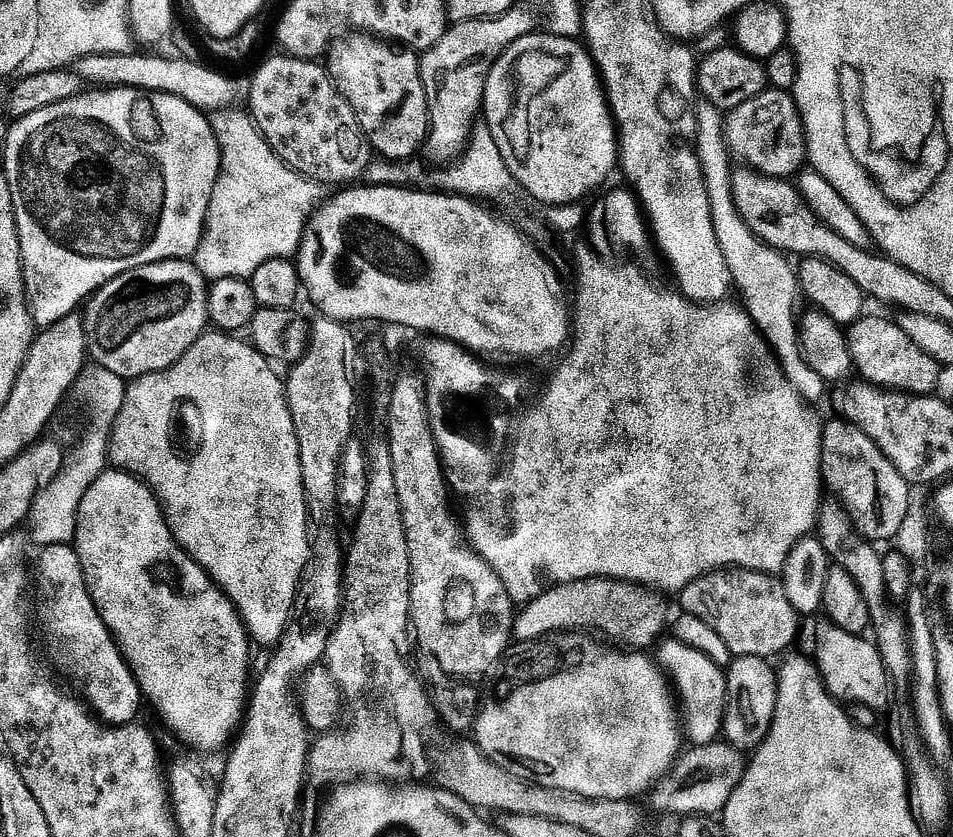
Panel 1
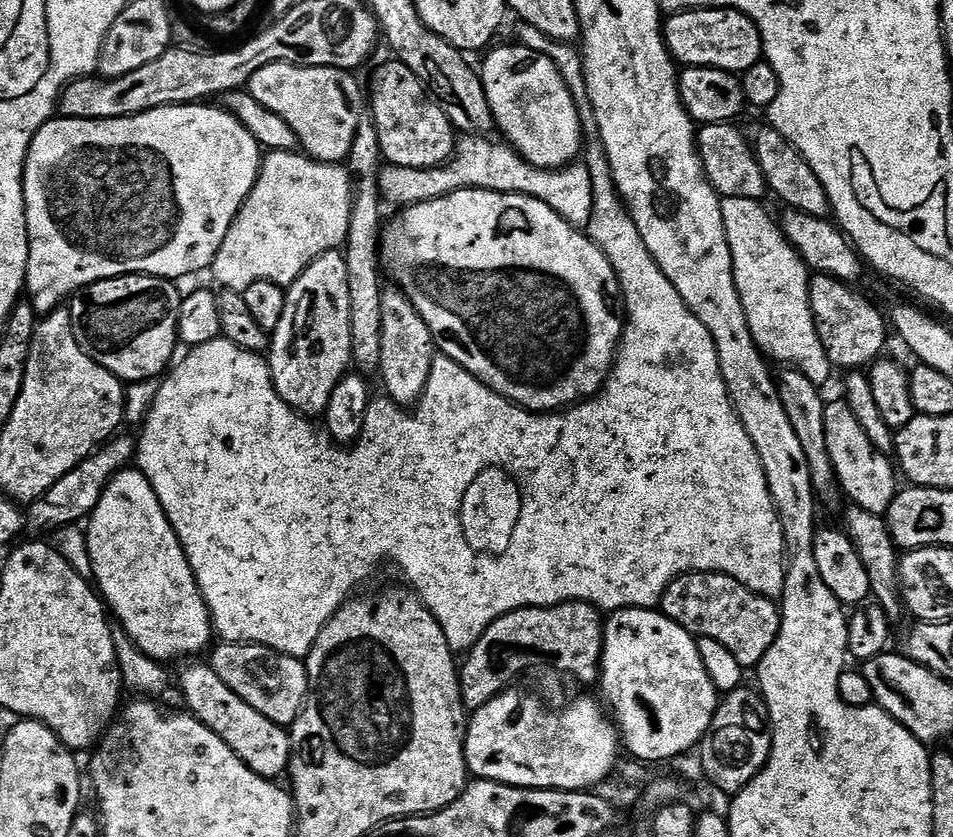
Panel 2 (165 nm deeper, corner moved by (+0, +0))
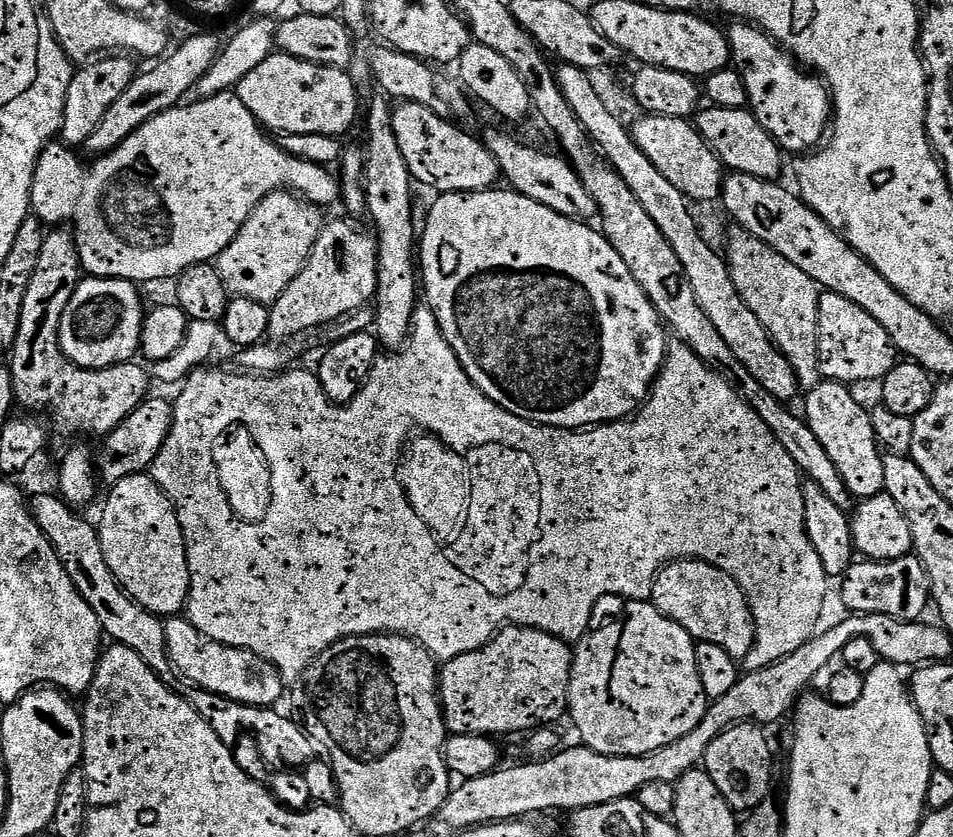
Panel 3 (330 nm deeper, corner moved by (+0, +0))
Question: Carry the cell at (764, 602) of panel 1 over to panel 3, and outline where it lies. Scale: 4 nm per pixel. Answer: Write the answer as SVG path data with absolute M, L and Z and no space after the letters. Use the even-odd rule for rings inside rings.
M675 560L656 575L650 602L666 618L678 622L693 640L701 644L714 642L737 662L743 662L756 645L756 623L748 599L738 582L718 566L701 560Z

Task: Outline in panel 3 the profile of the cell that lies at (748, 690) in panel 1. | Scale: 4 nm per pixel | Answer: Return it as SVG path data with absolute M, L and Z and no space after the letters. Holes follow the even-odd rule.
M755 723L734 724L725 729L720 736L714 738L705 752L702 767L710 774L714 786L718 786L718 794L726 798L726 802L737 814L747 814L752 809L757 808L763 800L769 799L772 788L772 748L768 745L768 740L764 737L765 729Z

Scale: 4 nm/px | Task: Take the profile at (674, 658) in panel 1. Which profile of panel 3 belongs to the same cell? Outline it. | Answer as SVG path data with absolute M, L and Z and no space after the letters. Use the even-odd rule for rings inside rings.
M633 600L623 605L624 613L617 620L612 620L609 624L604 624L601 628L593 627L575 645L572 654L572 673L568 683L568 716L576 723L576 728L580 731L579 743L585 748L596 751L598 754L606 756L648 756L653 752L662 750L663 747L670 746L677 742L683 735L690 734L692 730L707 714L710 701L708 695L702 690L702 682L698 678L698 666L696 665L697 641L693 640L678 622L666 618L657 608L646 600Z

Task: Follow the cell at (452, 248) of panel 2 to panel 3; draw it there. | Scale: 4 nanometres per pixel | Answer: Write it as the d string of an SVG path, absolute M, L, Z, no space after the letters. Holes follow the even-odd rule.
M489 190L487 192L445 192L435 197L436 201L431 201L428 210L428 220L422 225L422 231L418 236L418 272L422 277L422 296L426 299L427 307L431 308L434 318L440 327L440 333L444 335L444 340L452 347L454 354L458 358L458 362L466 370L468 377L474 382L474 386L478 386L478 390L482 390L482 394L486 398L490 398L490 402L494 402L498 406L502 406L502 410L506 410L510 414L514 414L518 418L522 418L531 424L542 424L546 428L567 428L569 430L587 430L596 427L597 424L614 424L618 420L627 420L639 409L640 405L648 398L648 393L652 390L652 383L655 382L656 376L660 373L661 366L664 365L664 353L666 351L666 339L664 340L664 332L666 336L666 328L660 319L660 315L654 310L654 306L646 298L646 294L642 290L642 286L638 286L638 282L634 282L634 274L630 274L630 270L626 266L626 262L622 262L622 258L618 254L618 250L614 250L614 246L610 246L610 242L604 237L603 231L597 230L591 223L573 220L570 216L563 216L554 210L550 210L546 206L542 206L538 202L534 202L530 198L526 198L520 192L511 190L503 190L504 192L496 192L497 190Z

